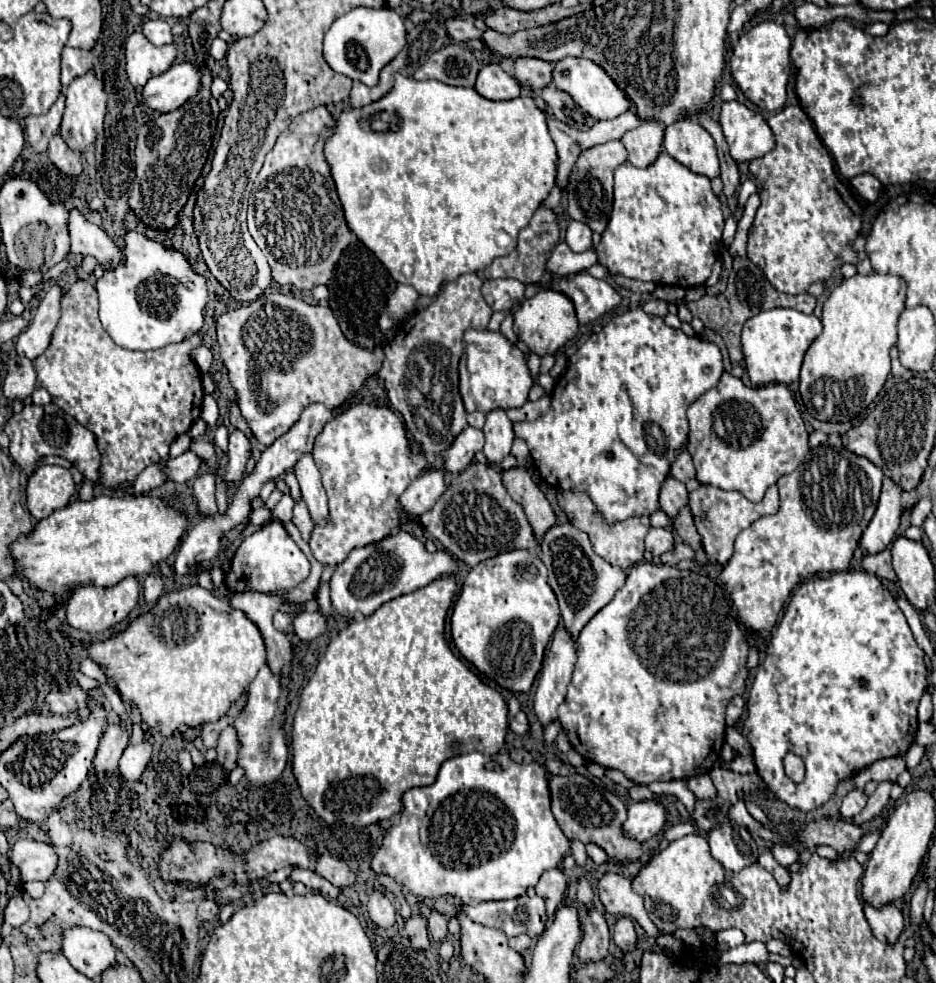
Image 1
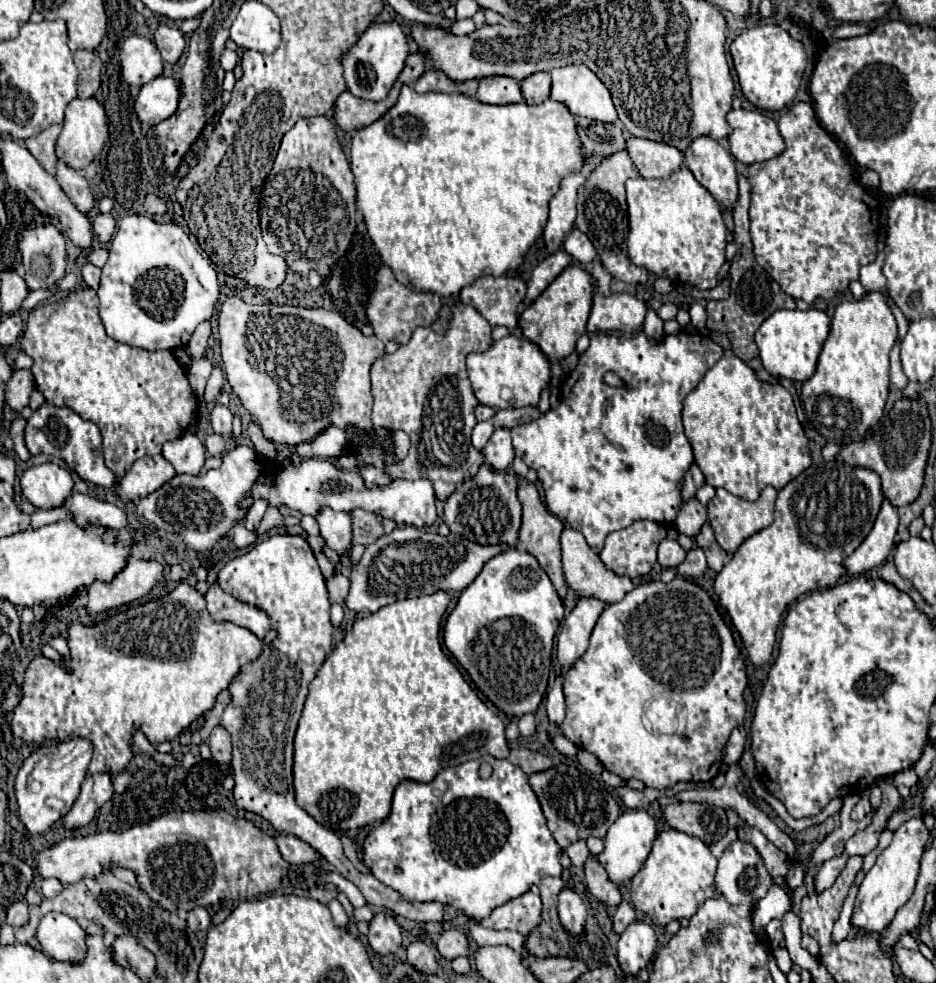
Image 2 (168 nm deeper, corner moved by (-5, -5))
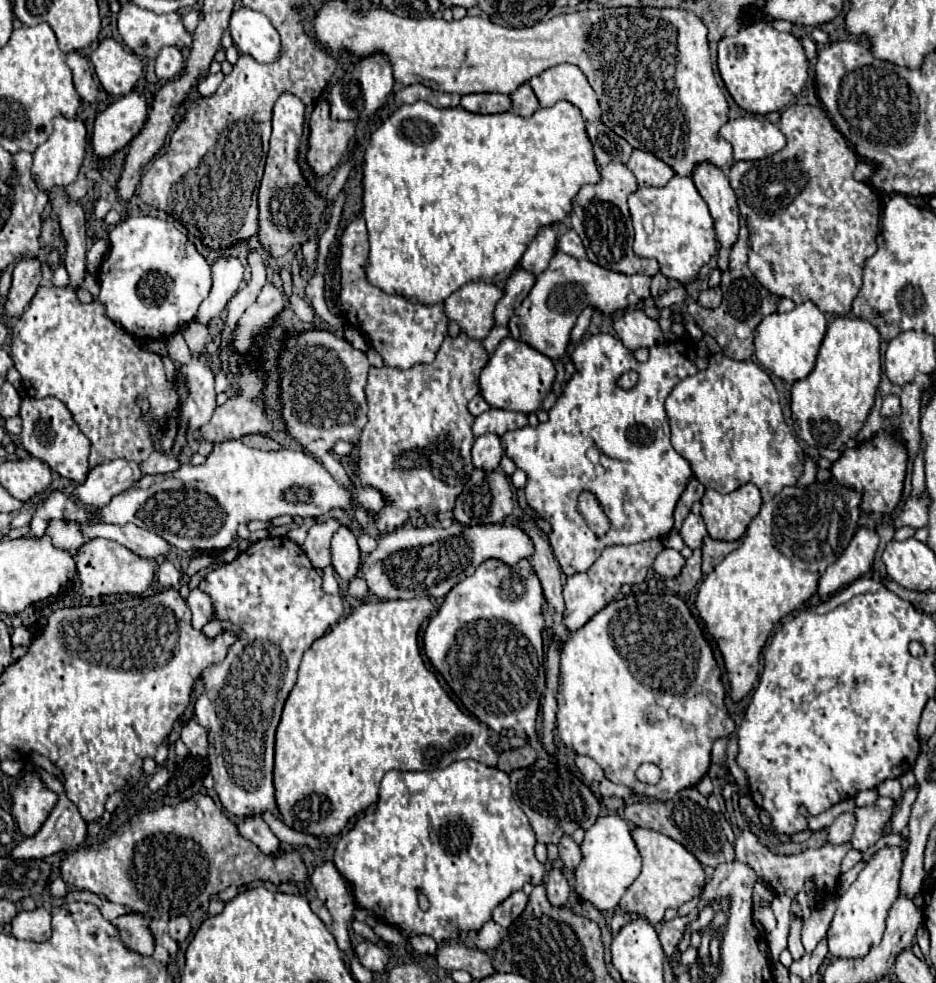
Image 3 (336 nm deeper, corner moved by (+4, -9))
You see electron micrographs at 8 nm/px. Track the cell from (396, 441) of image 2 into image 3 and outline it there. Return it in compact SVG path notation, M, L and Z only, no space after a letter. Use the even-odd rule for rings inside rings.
M311 330L303 332L299 336L291 336L287 340L285 352L281 356L281 400L283 400L283 420L287 424L287 430L291 438L305 446L307 452L311 452L315 458L321 458L323 464L331 460L329 452L333 450L335 442L359 442L361 430L367 424L367 396L365 396L365 384L371 364L367 362L365 352L355 350L345 338L337 338L335 334L327 330Z

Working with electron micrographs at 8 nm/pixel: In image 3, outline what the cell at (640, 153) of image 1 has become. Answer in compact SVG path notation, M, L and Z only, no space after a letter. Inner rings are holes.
M633 150L627 166L635 174L639 186L665 186L675 176L665 162L643 150Z

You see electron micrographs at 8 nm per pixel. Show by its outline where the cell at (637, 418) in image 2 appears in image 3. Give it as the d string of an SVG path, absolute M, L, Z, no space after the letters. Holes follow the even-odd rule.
M597 334L583 340L571 354L571 360L577 370L567 382L563 396L559 396L557 404L551 408L549 420L537 428L527 426L503 436L505 454L515 462L517 468L525 470L527 474L527 484L523 488L527 504L551 524L547 538L567 576L585 572L601 554L603 544L605 548L615 544L637 544L643 540L663 538L671 532L673 508L679 500L679 494L683 494L683 486L687 486L689 478L693 476L693 470L689 462L671 446L669 422L663 404L681 378L699 372L695 356L679 342L657 344L649 350L647 362L637 362L633 352L627 350L619 338L609 334ZM627 370L635 370L639 374L639 380L631 390L617 386L619 376ZM581 490L591 490L597 494L597 498L603 500L607 516L611 518L611 530L605 534L605 538L597 538L587 528L583 516L577 512L577 496Z

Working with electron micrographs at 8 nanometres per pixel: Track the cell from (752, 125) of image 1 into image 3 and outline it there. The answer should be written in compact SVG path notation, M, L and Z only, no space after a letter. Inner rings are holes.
M739 118L719 132L735 152L735 160L761 160L785 146L785 136L767 118Z

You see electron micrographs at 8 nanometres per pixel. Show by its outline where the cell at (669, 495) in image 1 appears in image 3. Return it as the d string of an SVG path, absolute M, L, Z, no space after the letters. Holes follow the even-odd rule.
M689 514L683 522L683 528L681 528L681 536L685 540L685 544L689 548L701 548L703 546L703 538L707 536L707 530L705 530L705 522L701 516L697 514Z

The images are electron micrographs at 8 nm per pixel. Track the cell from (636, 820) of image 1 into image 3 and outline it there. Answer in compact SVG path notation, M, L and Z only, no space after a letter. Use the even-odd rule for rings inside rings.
M617 814L597 818L597 822L585 832L581 852L583 858L575 868L575 892L583 900L591 902L599 912L613 910L625 894L627 886L631 886L631 882L635 882L641 872L641 856L631 838L629 824Z

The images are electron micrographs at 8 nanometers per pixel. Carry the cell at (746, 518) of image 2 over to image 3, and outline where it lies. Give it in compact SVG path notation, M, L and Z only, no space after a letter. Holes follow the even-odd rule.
M743 484L731 494L705 490L701 498L701 516L707 532L715 540L739 540L749 522L759 514L763 500L755 484Z

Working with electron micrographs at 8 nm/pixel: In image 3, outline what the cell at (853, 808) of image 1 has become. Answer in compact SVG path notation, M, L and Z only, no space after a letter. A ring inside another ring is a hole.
M841 814L831 826L829 826L829 836L827 842L829 844L845 844L851 840L855 828L855 816L853 814Z

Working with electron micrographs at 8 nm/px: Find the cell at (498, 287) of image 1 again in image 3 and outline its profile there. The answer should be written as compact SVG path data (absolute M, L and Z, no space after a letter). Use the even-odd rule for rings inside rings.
M469 282L453 292L445 302L445 314L457 322L461 330L475 340L487 338L493 328L493 310L503 290L487 282Z

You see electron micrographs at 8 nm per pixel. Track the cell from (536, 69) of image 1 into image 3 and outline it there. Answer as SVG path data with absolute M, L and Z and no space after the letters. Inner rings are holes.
M529 84L519 86L511 94L511 100L513 100L513 112L519 114L519 116L525 116L525 118L529 118L531 114L535 114L535 110L539 108L539 100L537 100L537 96L531 90Z

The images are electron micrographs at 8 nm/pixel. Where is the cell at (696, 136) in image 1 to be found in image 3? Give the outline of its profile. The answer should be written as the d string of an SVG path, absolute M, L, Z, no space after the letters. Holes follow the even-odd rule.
M699 164L693 172L693 182L709 206L717 242L731 250L739 236L739 208L727 174L713 164Z

